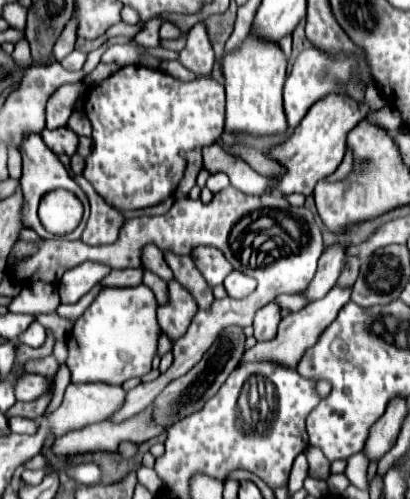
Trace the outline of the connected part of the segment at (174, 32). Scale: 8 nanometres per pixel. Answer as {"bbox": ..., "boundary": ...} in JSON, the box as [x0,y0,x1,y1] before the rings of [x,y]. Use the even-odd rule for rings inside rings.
{"bbox":[159,22,187,39],"boundary":[[[164,22],[159,30],[159,36],[162,39],[176,39],[187,34],[182,32],[171,23]]]}

